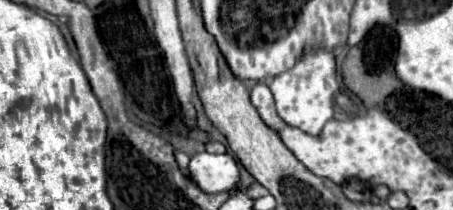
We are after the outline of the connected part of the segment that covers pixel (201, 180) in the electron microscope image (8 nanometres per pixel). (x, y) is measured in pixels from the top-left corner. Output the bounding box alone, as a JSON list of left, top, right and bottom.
[190,152,240,192]

